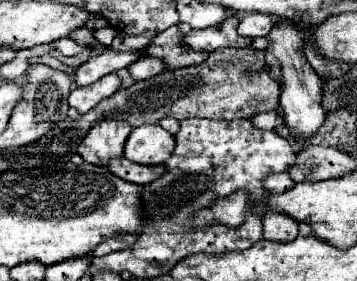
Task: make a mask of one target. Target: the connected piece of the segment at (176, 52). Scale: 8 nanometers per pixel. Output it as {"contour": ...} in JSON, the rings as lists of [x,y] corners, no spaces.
{"contour":[[[172,26],[160,32],[148,46],[148,56],[162,58],[166,62],[166,70],[184,68],[190,64],[198,64],[208,58],[206,52],[196,52],[184,44],[184,34],[178,26]]]}

